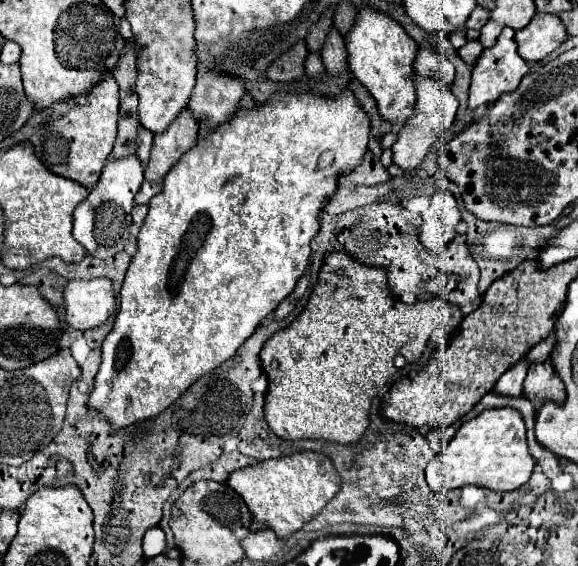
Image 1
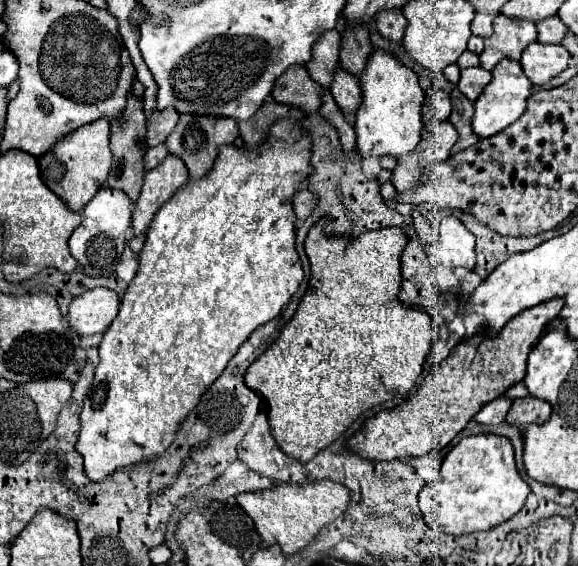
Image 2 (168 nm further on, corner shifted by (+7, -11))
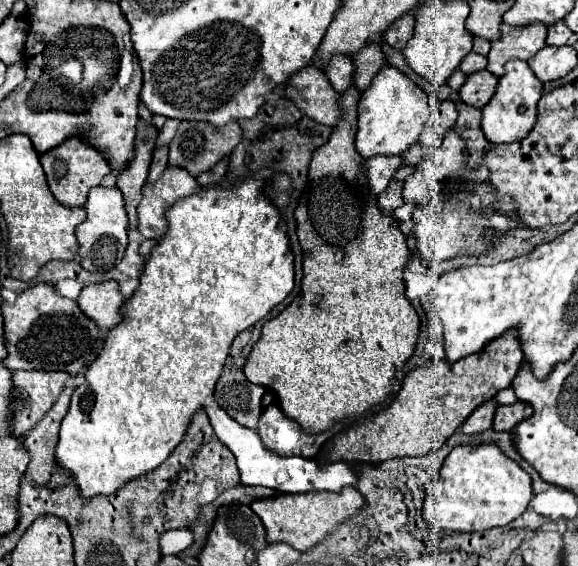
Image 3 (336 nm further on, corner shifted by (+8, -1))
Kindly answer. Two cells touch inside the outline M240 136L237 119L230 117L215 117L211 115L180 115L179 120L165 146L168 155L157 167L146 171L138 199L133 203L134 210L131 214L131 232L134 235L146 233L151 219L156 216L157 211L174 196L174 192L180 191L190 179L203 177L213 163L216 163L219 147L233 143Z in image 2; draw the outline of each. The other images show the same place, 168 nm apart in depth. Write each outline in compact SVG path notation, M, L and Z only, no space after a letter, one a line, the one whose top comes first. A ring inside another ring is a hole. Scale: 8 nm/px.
M180 115L164 144L168 148L168 153L180 156L184 160L190 179L197 179L205 176L213 167L213 163L216 163L219 147L233 143L239 136L237 119L211 115Z
M168 153L157 167L146 171L141 192L133 203L132 234L146 233L151 219L161 206L188 182L190 175L186 164L180 156L174 154Z

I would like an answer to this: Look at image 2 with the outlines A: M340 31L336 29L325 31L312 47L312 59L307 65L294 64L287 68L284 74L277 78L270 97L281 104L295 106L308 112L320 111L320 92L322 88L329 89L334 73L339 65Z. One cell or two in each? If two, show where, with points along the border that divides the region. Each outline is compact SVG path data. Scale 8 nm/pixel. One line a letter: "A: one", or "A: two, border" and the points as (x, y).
A: two, border (305, 66), (310, 77), (322, 87)

